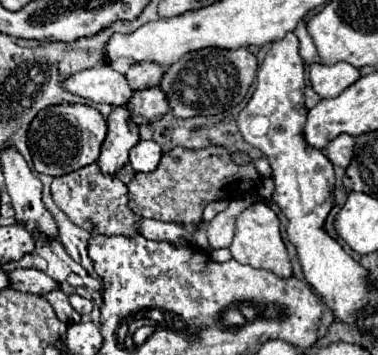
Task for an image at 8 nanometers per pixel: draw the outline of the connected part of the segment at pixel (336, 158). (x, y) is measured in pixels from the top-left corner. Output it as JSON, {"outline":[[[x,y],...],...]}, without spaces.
{"outline":[[[346,133],[338,135],[326,147],[326,155],[332,161],[332,165],[340,165],[340,167],[348,167],[352,153],[354,153],[354,137],[346,135]]]}

